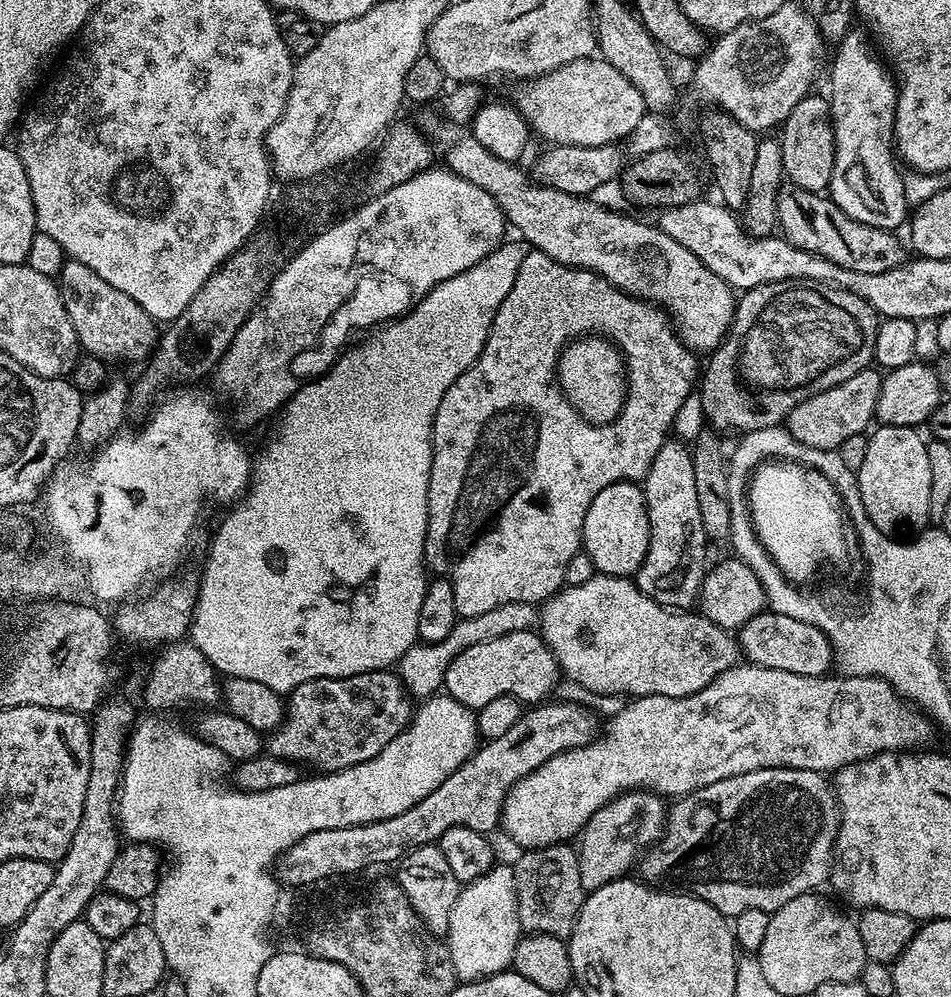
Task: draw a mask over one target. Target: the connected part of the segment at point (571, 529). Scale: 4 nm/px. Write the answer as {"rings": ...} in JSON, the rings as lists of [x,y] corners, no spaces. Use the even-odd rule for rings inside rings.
{"rings":[[[529,250],[526,258],[522,258],[522,266],[518,266],[518,278],[514,278],[514,286],[510,286],[510,294],[506,294],[506,302],[498,306],[498,314],[494,314],[494,322],[490,326],[490,334],[486,338],[486,346],[482,354],[462,373],[442,394],[442,402],[438,402],[438,410],[432,423],[432,465],[430,466],[430,482],[428,483],[428,529],[424,539],[424,563],[441,577],[450,578],[454,590],[454,606],[460,618],[474,618],[478,614],[486,614],[486,610],[494,610],[494,606],[506,602],[526,602],[539,605],[548,601],[553,595],[565,587],[564,575],[566,565],[576,552],[581,551],[584,538],[584,519],[586,510],[590,510],[590,502],[598,498],[606,486],[625,482],[640,482],[650,470],[658,450],[662,450],[664,441],[669,439],[672,423],[676,415],[684,408],[688,395],[693,395],[694,385],[698,380],[697,353],[687,348],[676,335],[667,315],[655,304],[646,300],[637,300],[627,296],[620,288],[597,272],[585,268],[571,268],[546,254]],[[599,334],[607,338],[619,349],[623,356],[623,364],[627,375],[627,392],[620,413],[608,424],[592,424],[584,420],[572,408],[572,404],[561,392],[557,384],[557,359],[568,347],[573,337],[587,337]]]}

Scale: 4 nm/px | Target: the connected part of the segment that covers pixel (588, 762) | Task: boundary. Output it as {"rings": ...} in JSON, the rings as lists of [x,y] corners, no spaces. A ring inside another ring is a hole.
{"rings":[[[747,662],[739,663],[737,666],[732,667],[726,670],[724,673],[718,674],[716,678],[709,685],[707,685],[704,689],[698,690],[697,693],[690,694],[686,697],[658,697],[658,696],[637,696],[635,698],[629,699],[627,703],[625,703],[624,708],[621,712],[618,713],[617,716],[611,717],[607,721],[608,724],[603,725],[602,731],[597,735],[595,740],[589,742],[586,746],[582,746],[581,748],[571,748],[568,752],[563,752],[562,754],[558,754],[554,758],[550,758],[546,762],[542,762],[542,766],[538,766],[538,770],[534,770],[530,774],[526,774],[519,782],[513,786],[513,788],[508,791],[506,794],[506,798],[504,799],[504,805],[502,806],[502,814],[500,815],[500,823],[499,827],[501,829],[504,828],[504,832],[509,836],[510,839],[513,840],[514,843],[517,844],[517,849],[520,850],[531,850],[534,848],[545,848],[546,846],[550,846],[551,844],[562,844],[572,839],[579,837],[581,830],[586,826],[586,822],[590,822],[590,818],[594,814],[598,814],[598,810],[602,810],[602,806],[606,806],[611,802],[615,796],[620,796],[624,792],[635,792],[637,790],[647,790],[649,792],[656,793],[657,796],[661,798],[669,798],[668,796],[672,796],[671,798],[679,798],[681,796],[686,796],[690,792],[696,792],[700,788],[705,788],[706,786],[710,786],[714,782],[722,782],[722,778],[734,778],[738,774],[746,774],[747,772],[753,772],[754,770],[758,770],[759,768],[809,768],[810,770],[814,770],[815,772],[819,772],[821,774],[832,774],[837,770],[844,768],[848,764],[857,764],[860,760],[868,760],[872,756],[877,756],[878,754],[882,754],[883,752],[903,752],[907,753],[909,750],[920,750],[925,746],[931,745],[928,744],[932,740],[932,728],[934,729],[934,724],[931,719],[925,713],[921,712],[919,708],[916,707],[915,704],[907,701],[904,697],[898,695],[895,690],[890,686],[890,682],[886,682],[882,678],[878,678],[877,676],[846,676],[843,674],[829,674],[827,676],[807,676],[806,674],[790,674],[786,670],[770,670],[769,668],[763,668],[762,666],[758,666],[757,664],[749,664]]]}

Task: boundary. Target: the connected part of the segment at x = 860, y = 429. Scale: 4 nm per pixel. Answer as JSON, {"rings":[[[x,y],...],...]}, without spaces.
{"rings":[[[869,366],[854,374],[854,378],[846,378],[846,382],[830,390],[822,390],[822,394],[806,398],[806,402],[800,402],[794,410],[790,410],[786,421],[788,433],[798,442],[802,442],[802,446],[827,452],[840,449],[846,438],[867,433],[868,423],[876,420],[881,379],[881,373],[875,367]]]}

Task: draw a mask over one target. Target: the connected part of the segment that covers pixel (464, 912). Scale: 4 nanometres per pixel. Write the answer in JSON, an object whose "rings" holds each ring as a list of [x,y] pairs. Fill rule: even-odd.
{"rings":[[[493,865],[482,878],[461,887],[458,902],[450,910],[450,930],[446,937],[457,981],[481,980],[512,968],[514,950],[522,935],[516,894],[511,865]]]}

